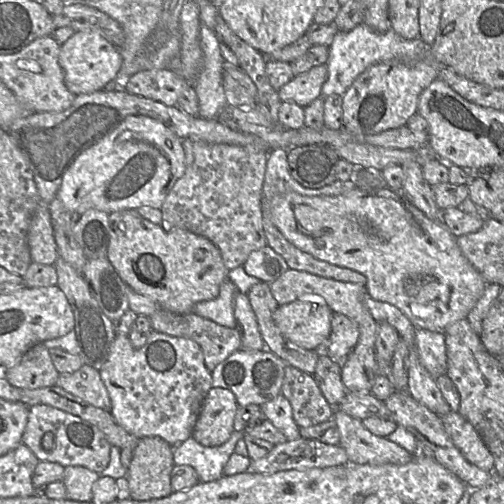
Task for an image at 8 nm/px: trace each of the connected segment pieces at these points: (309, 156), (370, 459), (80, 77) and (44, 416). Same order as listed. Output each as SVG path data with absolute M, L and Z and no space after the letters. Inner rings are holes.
M310 144L288 149L292 177L303 187L319 189L336 181L335 165L340 159L329 145Z
M334 410L333 419L336 422L340 433L340 446L346 451L350 463L383 465L395 464L405 465L411 462L414 455L390 441L386 437L372 434L362 423L362 420L354 418L341 410Z
M75 32L60 47L59 65L64 72L64 83L75 96L102 91L104 87L120 77L123 59L113 44L98 34L91 32Z
M48 405L29 407L28 420L21 443L27 446L40 462L58 463L64 468L81 466L98 474L101 474L109 465L112 448L104 434L96 426L80 417ZM48 432L54 435L53 448L44 450L41 439Z

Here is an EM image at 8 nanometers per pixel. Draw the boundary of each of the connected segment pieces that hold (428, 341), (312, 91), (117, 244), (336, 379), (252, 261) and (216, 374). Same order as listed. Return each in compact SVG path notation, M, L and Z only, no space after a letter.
M416 328L415 343L422 365L436 379L447 370L446 344L443 332Z
M326 65L316 66L295 76L277 92L282 102L292 102L304 108L322 97L322 86L328 76Z
M119 210L119 211L110 212L109 222L111 228L111 236L110 236L110 242L109 242L106 258L110 261L110 263L113 265L115 270L118 272L121 279L128 285L128 287L133 289L135 292L147 296L148 298L156 302L160 306L160 308L163 308L175 314L193 313L192 309L197 303L202 301L212 300L218 296L220 291L220 286L225 280L227 280L229 271L223 263L221 252L219 251L217 246L209 239L193 234L189 231L180 228L167 228L167 227L161 227L160 225L157 224L153 224L152 222L143 219L137 213L136 210Z
M319 355L313 377L333 408L337 408L347 394L341 373L342 363L335 363L326 355Z
M268 245L253 251L242 267L248 275L266 283L275 281L290 269L284 258Z
M239 349L218 364L211 372L212 386L231 391L239 407L259 406L281 394L286 363L267 349L253 351Z

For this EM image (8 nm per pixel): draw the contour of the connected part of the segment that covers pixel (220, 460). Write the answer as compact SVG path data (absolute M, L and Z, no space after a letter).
M233 431L224 444L216 447L202 446L190 437L180 445L173 446L173 462L177 466L194 468L201 483L216 481L224 476L224 466L234 453L237 442L244 436L244 432Z

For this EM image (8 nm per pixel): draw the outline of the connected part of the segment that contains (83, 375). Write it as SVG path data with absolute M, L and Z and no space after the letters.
M87 366L73 372L59 374L56 386L83 401L110 412L111 401L99 371Z

